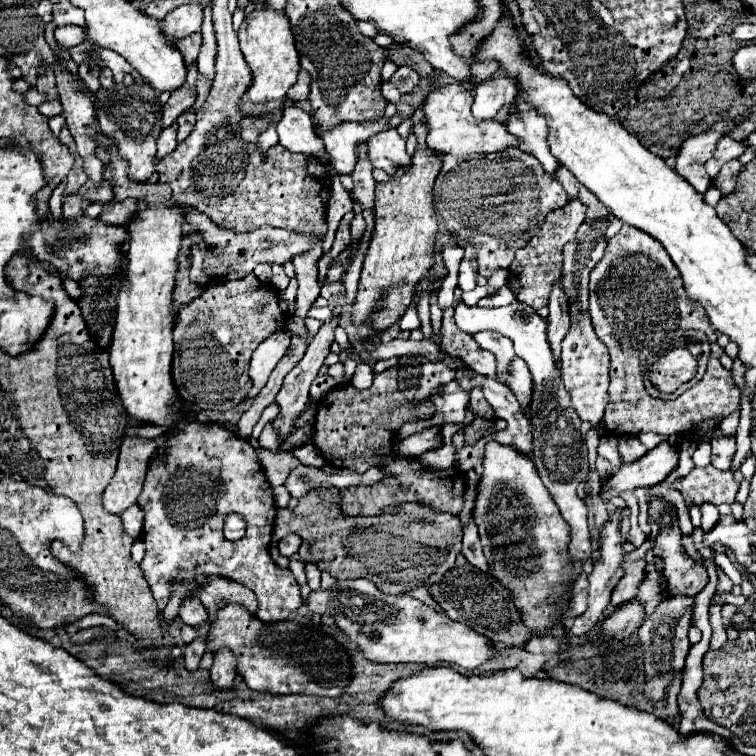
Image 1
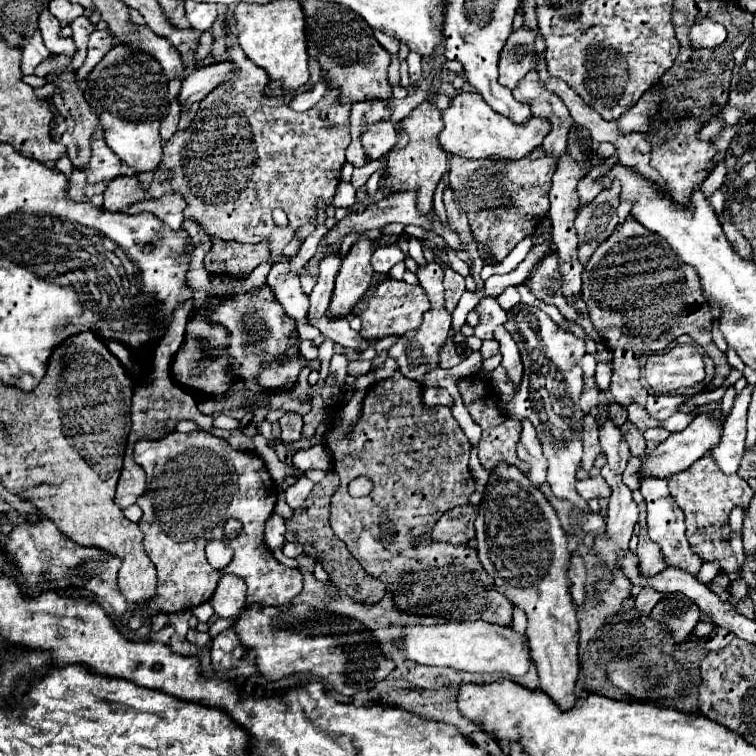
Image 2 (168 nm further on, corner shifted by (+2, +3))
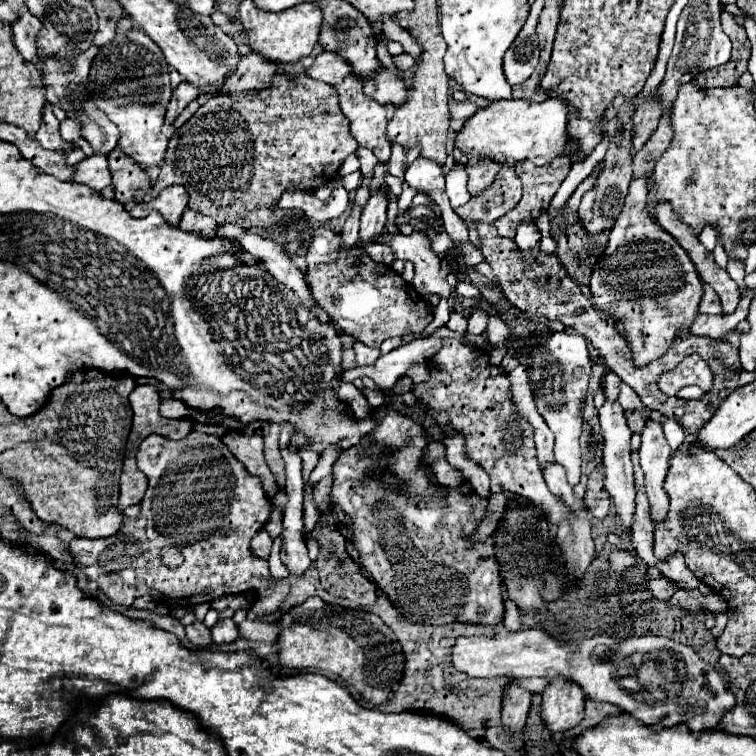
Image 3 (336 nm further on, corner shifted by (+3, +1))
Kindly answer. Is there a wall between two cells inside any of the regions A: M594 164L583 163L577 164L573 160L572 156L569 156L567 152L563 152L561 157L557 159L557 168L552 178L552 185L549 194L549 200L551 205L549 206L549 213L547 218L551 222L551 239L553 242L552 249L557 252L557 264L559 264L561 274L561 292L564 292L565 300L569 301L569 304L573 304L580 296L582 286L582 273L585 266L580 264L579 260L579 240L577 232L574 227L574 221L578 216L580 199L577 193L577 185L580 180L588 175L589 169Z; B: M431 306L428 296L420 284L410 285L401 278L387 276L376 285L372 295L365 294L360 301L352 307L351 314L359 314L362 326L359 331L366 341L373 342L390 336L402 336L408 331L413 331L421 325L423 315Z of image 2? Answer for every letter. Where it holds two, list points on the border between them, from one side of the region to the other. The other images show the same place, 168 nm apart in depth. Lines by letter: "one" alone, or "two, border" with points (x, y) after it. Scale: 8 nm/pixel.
A: one
B: one

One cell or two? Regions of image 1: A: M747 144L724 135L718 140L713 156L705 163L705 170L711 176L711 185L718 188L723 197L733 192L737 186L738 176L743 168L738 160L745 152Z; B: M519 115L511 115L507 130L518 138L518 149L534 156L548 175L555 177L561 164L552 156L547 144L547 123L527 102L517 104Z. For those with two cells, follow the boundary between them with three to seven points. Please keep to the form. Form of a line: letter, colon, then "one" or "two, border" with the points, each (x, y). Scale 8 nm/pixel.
A: two, border (736, 159), (732, 158), (711, 179)
B: one

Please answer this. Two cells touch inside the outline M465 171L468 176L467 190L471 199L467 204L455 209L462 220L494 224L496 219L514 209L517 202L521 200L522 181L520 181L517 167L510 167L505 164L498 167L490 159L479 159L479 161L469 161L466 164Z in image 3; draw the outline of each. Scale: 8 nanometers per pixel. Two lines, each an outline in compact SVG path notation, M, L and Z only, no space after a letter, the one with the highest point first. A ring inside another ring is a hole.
M479 159L479 161L469 161L465 171L468 176L467 190L471 197L477 197L485 189L491 188L499 167L490 159Z
M499 165L491 188L485 189L468 203L456 208L456 213L467 222L479 221L494 224L496 219L517 206L522 197L522 181L517 167Z

